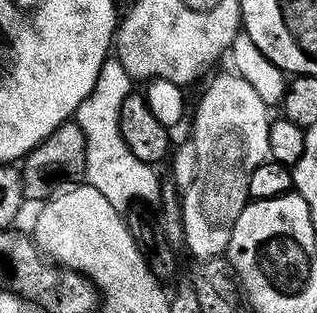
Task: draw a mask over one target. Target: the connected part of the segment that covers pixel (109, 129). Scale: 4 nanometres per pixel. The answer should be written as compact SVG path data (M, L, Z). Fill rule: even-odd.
M108 57L102 63L92 93L84 97L76 112L76 121L80 129L84 129L86 138L85 182L100 189L100 193L104 193L104 197L108 197L110 204L120 212L135 205L157 204L164 190L164 184L154 172L157 170L151 164L140 161L140 157L128 149L120 133L120 107L124 105L124 97L132 94L130 86L132 80L124 65L117 57Z

